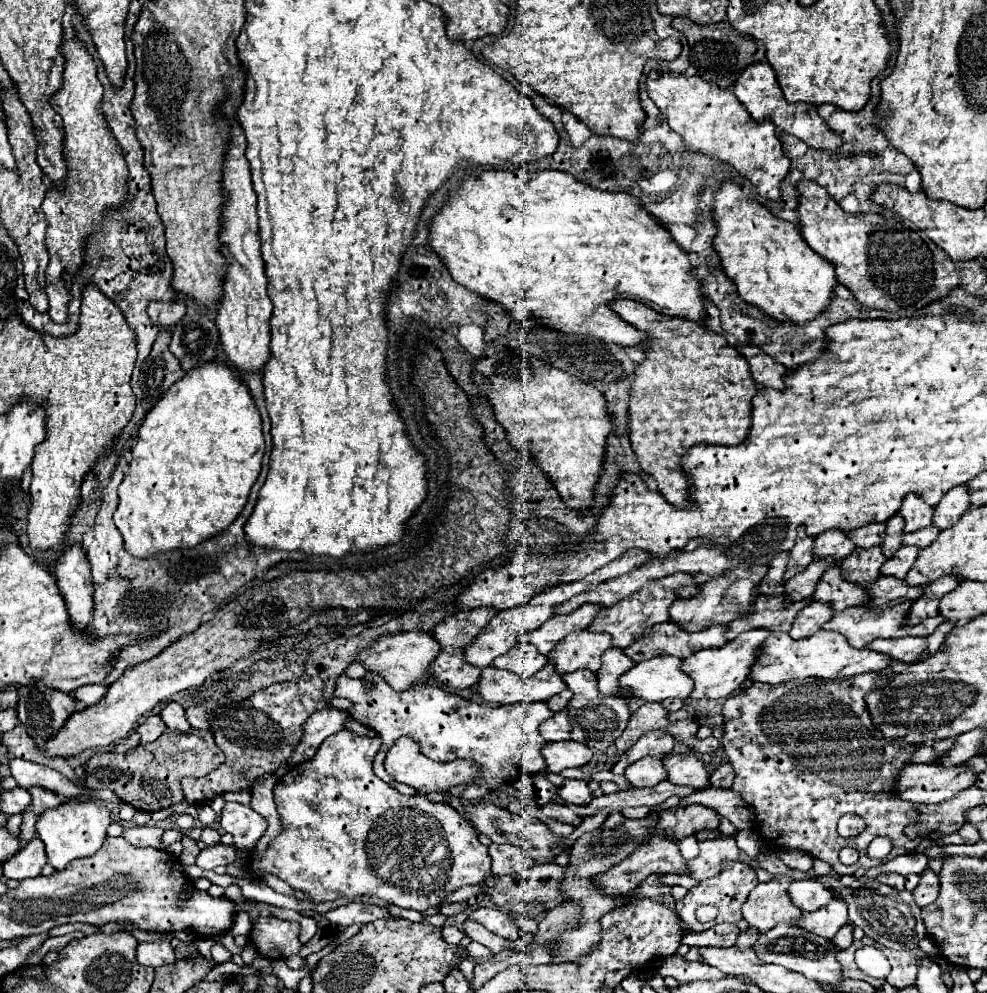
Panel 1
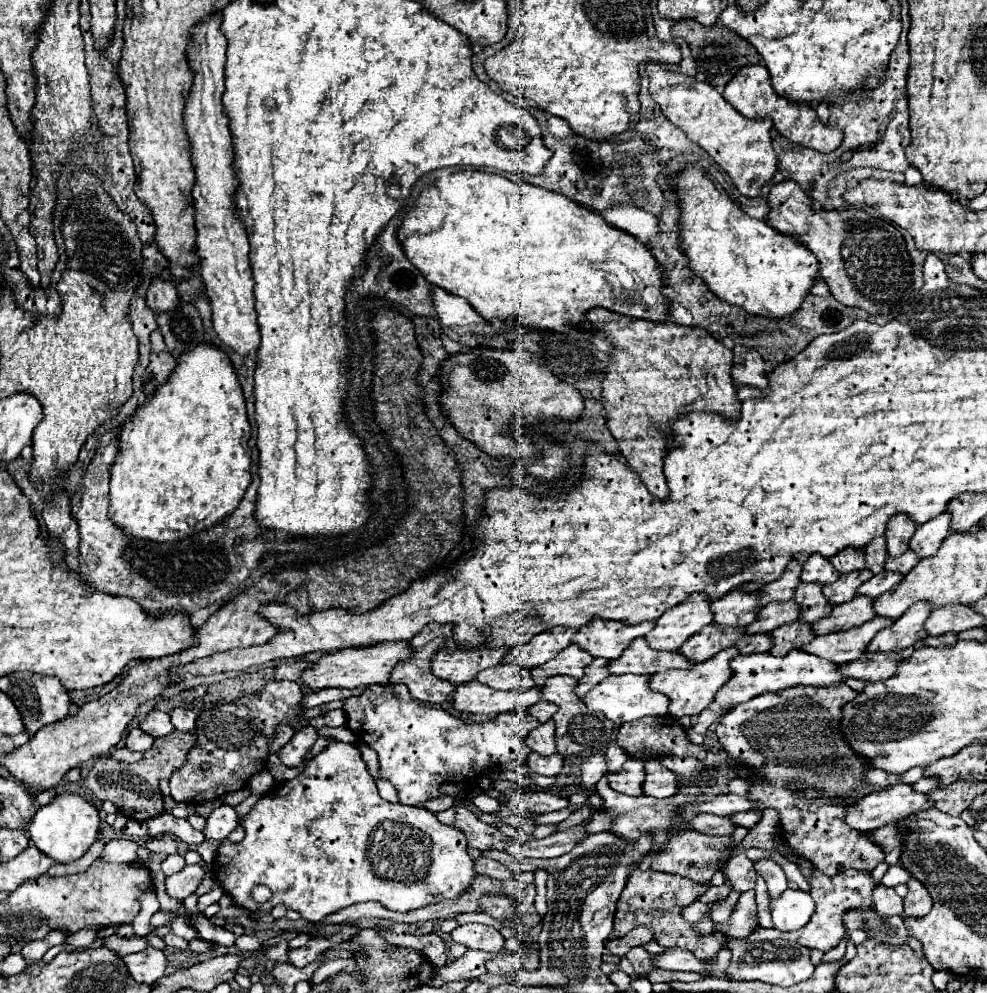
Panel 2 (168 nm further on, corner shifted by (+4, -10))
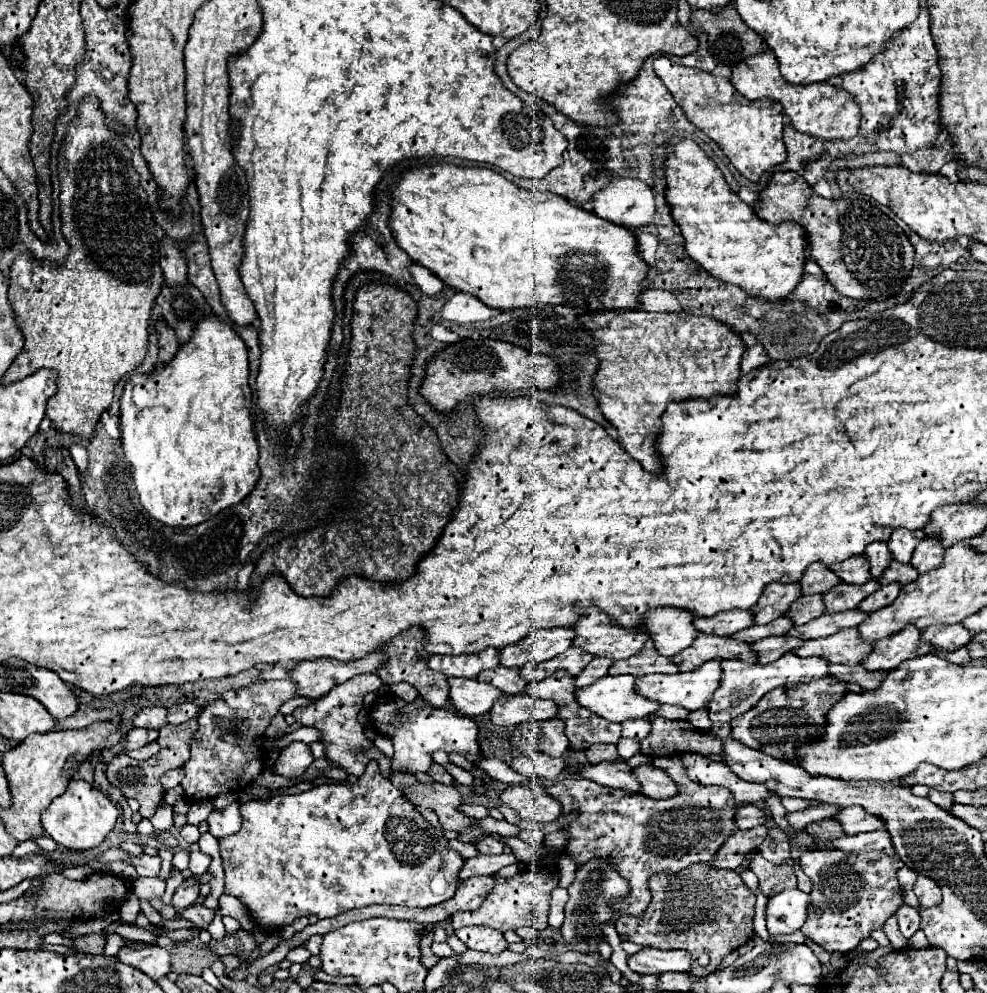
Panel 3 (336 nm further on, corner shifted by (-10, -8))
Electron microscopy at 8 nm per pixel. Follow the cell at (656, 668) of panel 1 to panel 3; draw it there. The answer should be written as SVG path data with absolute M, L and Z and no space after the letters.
M630 674L606 676L598 680L598 684L590 684L590 688L578 688L576 700L590 712L610 722L646 718L654 714L662 704L638 694L634 684L636 678Z

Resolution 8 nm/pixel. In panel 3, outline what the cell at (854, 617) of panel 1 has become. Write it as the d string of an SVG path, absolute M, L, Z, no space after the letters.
M858 628L842 630L834 636L808 640L802 648L796 648L794 652L798 656L822 656L838 664L858 664L872 652L872 644L862 640L862 636L858 634Z

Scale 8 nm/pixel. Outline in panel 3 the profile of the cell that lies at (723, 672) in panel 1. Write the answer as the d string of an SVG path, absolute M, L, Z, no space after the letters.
M710 660L706 664L702 664L700 668L692 670L692 672L676 672L676 674L650 674L650 676L642 676L638 678L638 692L650 700L656 700L660 704L676 704L682 706L686 710L700 710L706 708L714 696L714 692L720 686L720 676L722 676L722 668L720 668L722 660Z

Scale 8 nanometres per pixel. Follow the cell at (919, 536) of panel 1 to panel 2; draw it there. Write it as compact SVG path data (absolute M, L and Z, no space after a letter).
M906 550L906 554L902 554L902 556L898 556L898 558L888 556L888 558L886 558L886 564L884 564L884 570L900 572L900 574L906 576L918 562L920 562L920 558L918 558L912 550Z

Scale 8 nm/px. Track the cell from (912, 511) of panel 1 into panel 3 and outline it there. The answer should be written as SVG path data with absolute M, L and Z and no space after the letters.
M896 528L888 540L888 548L894 556L894 560L898 562L910 562L912 552L916 548L916 544L922 540L924 530L906 530L906 528Z

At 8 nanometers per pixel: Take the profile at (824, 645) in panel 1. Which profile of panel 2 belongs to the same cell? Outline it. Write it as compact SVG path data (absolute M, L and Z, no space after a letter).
M792 650L782 658L772 656L768 652L750 654L750 656L738 654L732 660L732 678L716 692L712 706L708 706L708 710L704 710L698 716L698 722L692 728L700 734L706 734L708 726L712 722L716 722L722 714L726 714L728 710L732 710L734 706L738 706L742 702L748 702L750 698L754 698L762 692L778 692L778 690L784 690L784 688L790 688L796 684L800 684L800 686L836 686L840 682L842 682L842 676L840 676L836 664L832 664L824 658L818 658L814 654L806 654L802 650Z

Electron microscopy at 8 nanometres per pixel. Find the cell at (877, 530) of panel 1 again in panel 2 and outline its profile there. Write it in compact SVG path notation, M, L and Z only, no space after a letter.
M846 548L842 552L838 552L834 558L830 558L832 566L836 566L836 570L840 574L848 574L854 570L862 570L864 568L864 554L860 548Z

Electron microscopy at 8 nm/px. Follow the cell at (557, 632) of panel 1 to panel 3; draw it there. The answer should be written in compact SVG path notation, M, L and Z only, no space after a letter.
M571 627L546 628L534 630L526 638L516 644L510 644L500 650L500 664L502 666L518 666L522 668L528 662L540 664L552 660L554 656L566 652L574 642L576 630Z

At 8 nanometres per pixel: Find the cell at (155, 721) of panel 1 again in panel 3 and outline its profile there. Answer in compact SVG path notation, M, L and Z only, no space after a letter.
M132 728L132 730L126 734L126 750L142 748L142 746L154 742L156 738L158 738L158 732L156 732L156 730L148 730L148 728Z

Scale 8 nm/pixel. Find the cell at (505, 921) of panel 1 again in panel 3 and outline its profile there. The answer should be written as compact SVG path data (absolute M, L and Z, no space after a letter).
M468 926L468 928L456 930L454 934L472 950L498 954L498 952L508 948L504 934L494 930L494 928L488 928L488 926Z

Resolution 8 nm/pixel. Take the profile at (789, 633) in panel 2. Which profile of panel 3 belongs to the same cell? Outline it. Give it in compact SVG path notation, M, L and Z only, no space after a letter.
M770 636L770 638L758 640L754 644L754 650L758 652L758 662L766 664L766 662L778 660L786 652L800 648L804 642L806 640L800 640L800 638L794 638L794 636Z

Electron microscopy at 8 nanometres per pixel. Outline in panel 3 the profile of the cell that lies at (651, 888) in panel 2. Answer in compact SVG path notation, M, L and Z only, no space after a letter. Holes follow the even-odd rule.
M694 864L694 866L688 866L680 872L676 872L676 874L670 874L670 872L652 874L648 882L650 882L652 900L650 900L648 908L644 910L644 914L640 914L640 916L620 914L614 920L616 930L618 930L622 940L636 942L640 946L652 946L652 948L682 948L682 950L688 950L694 958L690 974L708 976L710 972L714 972L718 968L722 956L730 954L732 950L736 950L738 946L742 946L744 942L748 942L754 936L752 918L754 918L756 896L754 896L754 892L750 892L746 888L746 884L742 882L738 872L734 872L734 870L714 870L708 864ZM700 954L710 956L708 966L700 966L696 962L696 958Z

